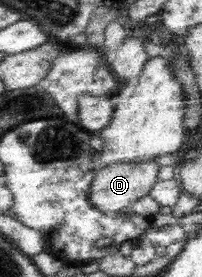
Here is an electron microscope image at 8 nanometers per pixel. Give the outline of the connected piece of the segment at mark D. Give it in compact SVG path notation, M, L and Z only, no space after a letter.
M156 158L139 162L116 162L104 166L92 181L92 204L105 212L115 212L133 205L138 199L150 195L153 185L158 181L158 171L160 171L160 165L158 165Z

